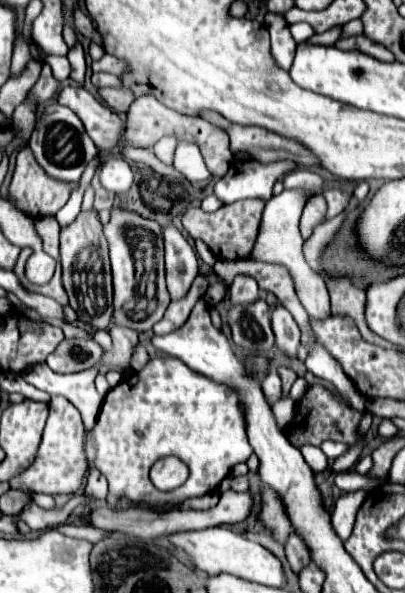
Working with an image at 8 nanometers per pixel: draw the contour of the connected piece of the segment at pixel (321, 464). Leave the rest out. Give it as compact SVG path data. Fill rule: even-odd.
M302 445L302 447L300 447L300 453L304 455L306 463L308 463L316 473L322 473L322 471L328 469L328 457L322 453L322 449L312 447L312 445Z

